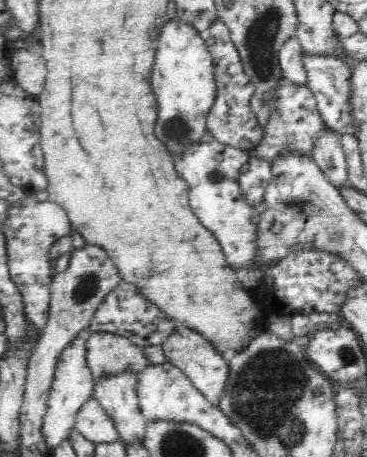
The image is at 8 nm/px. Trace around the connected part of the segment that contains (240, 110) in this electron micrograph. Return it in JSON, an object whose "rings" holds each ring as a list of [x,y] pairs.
{"rings":[[[219,19],[209,28],[211,37],[206,41],[208,51],[214,59],[214,74],[217,95],[207,118],[207,132],[216,140],[242,150],[254,150],[264,136],[264,126],[252,112],[251,98],[255,86],[244,70],[239,51],[231,40],[229,28]]]}

